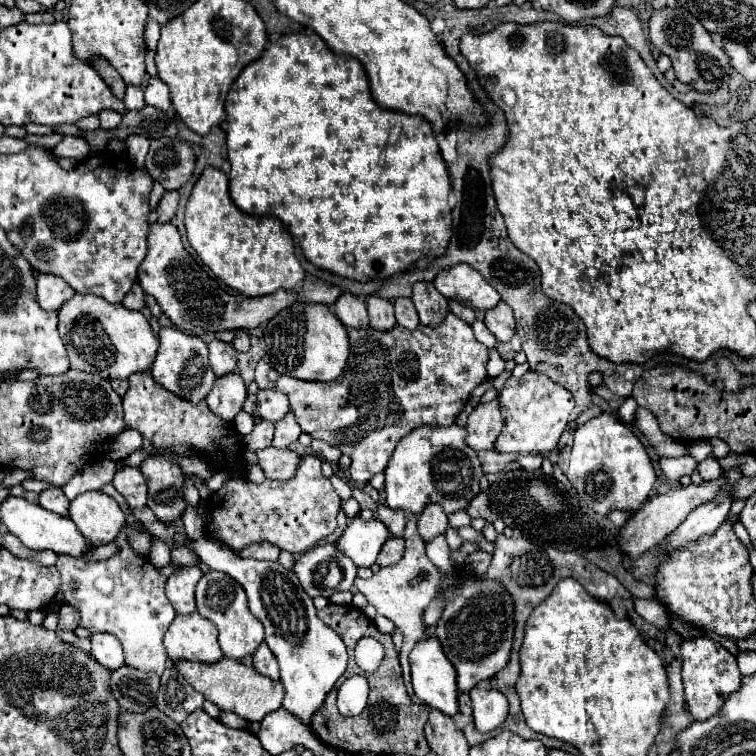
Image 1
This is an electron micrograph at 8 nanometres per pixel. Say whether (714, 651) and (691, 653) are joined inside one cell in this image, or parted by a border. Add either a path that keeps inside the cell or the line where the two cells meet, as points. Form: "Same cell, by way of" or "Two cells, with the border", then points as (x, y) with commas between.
Same cell, by way of (701, 650)

